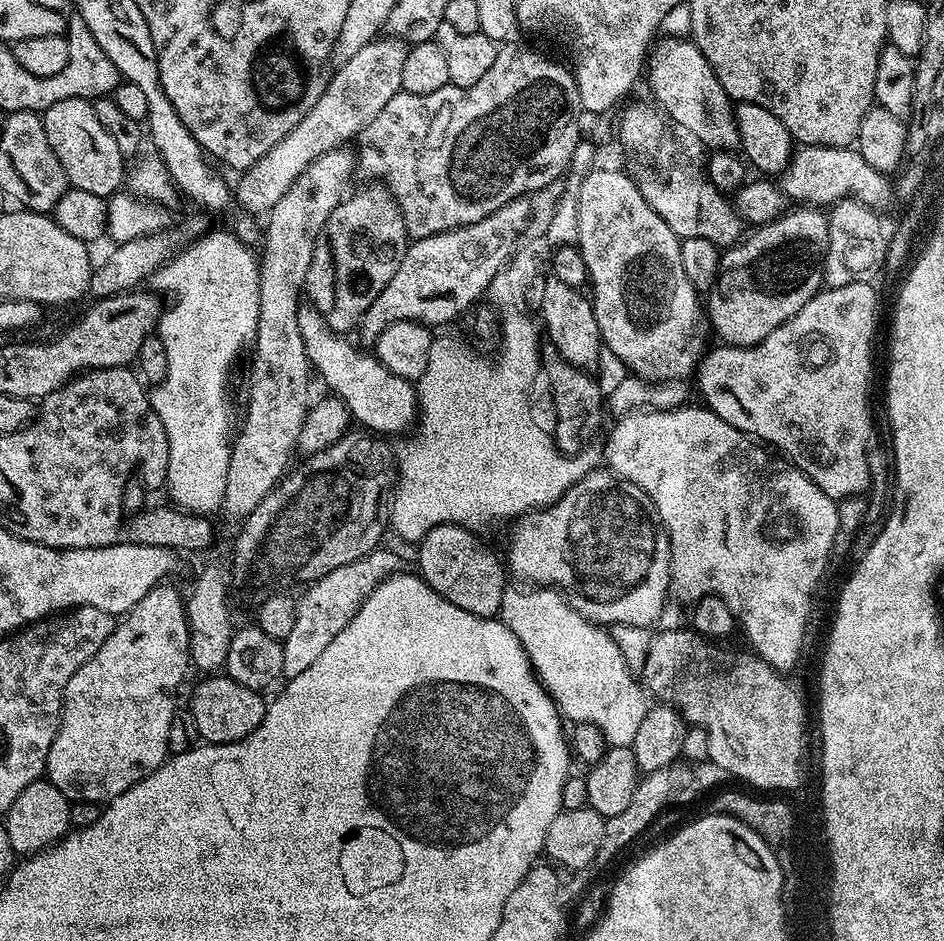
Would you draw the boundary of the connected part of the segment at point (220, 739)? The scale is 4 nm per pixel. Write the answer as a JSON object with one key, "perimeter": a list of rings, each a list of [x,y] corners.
{"perimeter":[[[212,674],[192,692],[192,701],[186,704],[192,713],[194,726],[199,739],[205,744],[229,744],[246,738],[258,726],[264,717],[266,700],[257,689],[247,688],[234,682],[227,674]]]}

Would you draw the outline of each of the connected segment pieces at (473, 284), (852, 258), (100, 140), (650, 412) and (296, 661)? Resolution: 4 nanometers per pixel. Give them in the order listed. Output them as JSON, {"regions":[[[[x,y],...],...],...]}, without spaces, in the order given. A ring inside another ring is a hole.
{"regions":[[[[519,196],[516,200],[506,202],[506,206],[494,210],[494,214],[482,218],[480,222],[413,241],[403,256],[397,273],[363,315],[358,325],[361,340],[368,344],[366,346],[373,345],[381,336],[382,330],[396,321],[418,321],[431,328],[438,328],[438,325],[448,324],[455,316],[462,315],[483,292],[485,295],[491,289],[492,279],[512,259],[513,253],[517,251],[520,244],[518,243],[520,231],[523,233],[527,229],[528,221],[531,219],[531,199],[528,196]]],[[[839,200],[828,217],[828,249],[824,255],[824,284],[829,288],[866,284],[885,271],[889,237],[873,209],[857,200]]],[[[66,98],[66,102],[54,102],[54,106],[50,106],[44,111],[42,119],[46,130],[46,138],[50,138],[50,146],[54,150],[54,154],[58,154],[58,162],[62,162],[62,170],[66,170],[66,178],[71,187],[108,198],[125,183],[126,158],[118,150],[114,138],[110,138],[110,134],[106,134],[102,122],[98,122],[98,114],[94,114],[89,101]]],[[[641,406],[633,408],[621,415],[620,420],[612,428],[608,441],[602,444],[602,460],[607,471],[623,480],[633,480],[654,502],[656,513],[664,529],[668,531],[670,542],[670,574],[672,575],[671,595],[676,596],[685,606],[691,606],[704,596],[717,596],[730,606],[730,610],[736,616],[737,625],[744,628],[744,636],[748,639],[747,647],[755,655],[761,656],[766,663],[774,669],[785,670],[792,668],[800,660],[800,651],[804,648],[804,635],[808,632],[808,619],[812,616],[812,595],[828,568],[828,559],[832,556],[832,547],[840,536],[839,510],[837,501],[830,497],[812,481],[802,469],[787,459],[773,454],[767,447],[761,446],[755,439],[749,438],[745,433],[739,432],[730,422],[722,422],[718,414],[714,414],[706,406],[692,408],[693,406],[681,406],[679,408],[654,408]]],[[[381,546],[313,581],[297,599],[293,629],[282,642],[283,677],[289,680],[302,674],[330,646],[339,631],[353,620],[354,614],[377,585],[388,575],[403,571],[405,566],[400,555]]]]}

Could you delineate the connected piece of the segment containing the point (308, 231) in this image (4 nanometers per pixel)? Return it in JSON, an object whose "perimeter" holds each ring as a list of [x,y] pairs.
{"perimeter":[[[339,146],[331,148],[329,152],[323,152],[318,159],[310,162],[302,174],[278,198],[278,202],[267,213],[268,228],[262,232],[262,249],[264,257],[259,257],[260,267],[260,305],[258,306],[258,320],[256,339],[251,345],[252,365],[248,368],[248,413],[244,416],[244,425],[234,436],[231,445],[232,453],[229,456],[229,473],[226,474],[225,496],[222,505],[223,515],[228,515],[235,522],[243,522],[247,516],[266,498],[266,494],[272,491],[280,483],[289,467],[288,458],[297,447],[299,432],[303,426],[304,418],[310,407],[308,400],[308,372],[310,376],[310,365],[306,346],[302,342],[302,334],[298,334],[298,318],[296,310],[297,292],[304,287],[304,279],[310,270],[310,258],[314,254],[314,246],[322,226],[326,226],[326,218],[334,214],[334,210],[345,199],[344,187],[348,184],[352,172],[357,171],[358,160],[355,155],[347,152],[348,148]]]}

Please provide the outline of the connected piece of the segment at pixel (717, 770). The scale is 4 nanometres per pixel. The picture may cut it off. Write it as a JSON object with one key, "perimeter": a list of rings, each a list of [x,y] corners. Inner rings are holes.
{"perimeter":[[[709,760],[697,761],[695,764],[675,764],[662,770],[645,773],[636,785],[634,796],[630,798],[630,803],[625,810],[622,810],[622,814],[605,819],[596,864],[602,866],[608,863],[618,852],[632,843],[664,808],[686,804],[696,799],[702,792],[712,789],[724,780],[727,781],[727,778],[727,772]]]}

